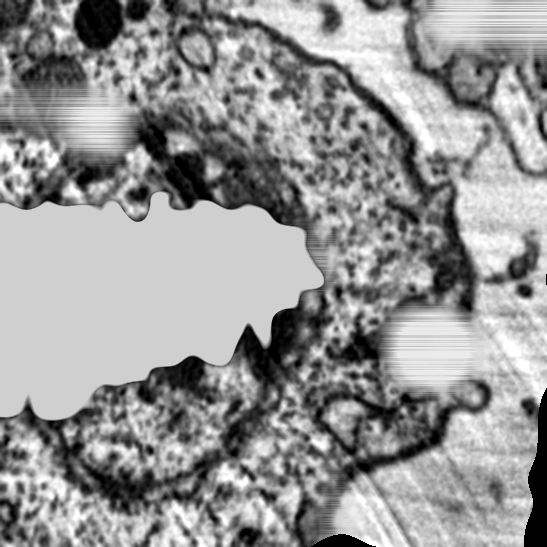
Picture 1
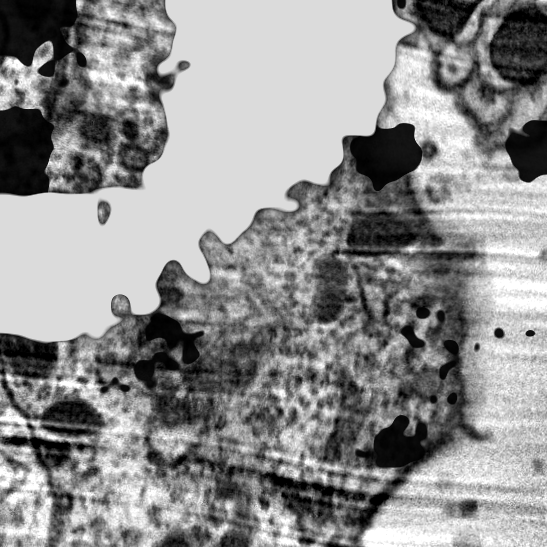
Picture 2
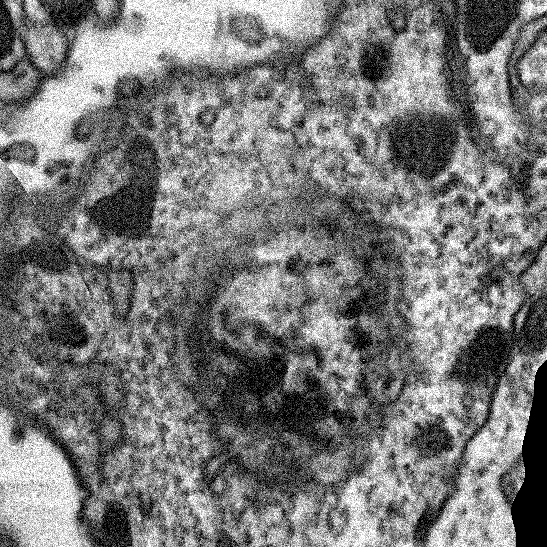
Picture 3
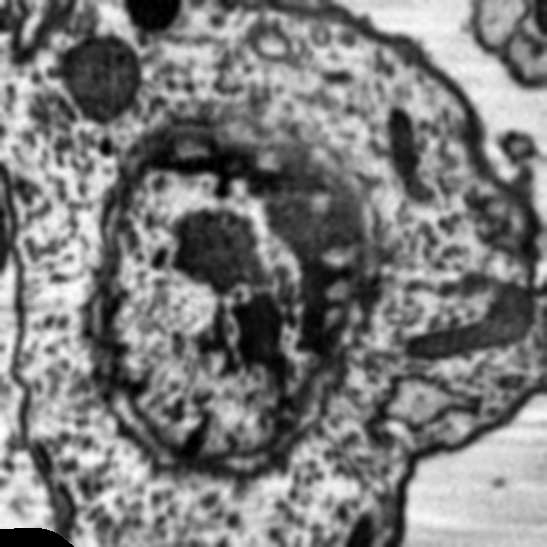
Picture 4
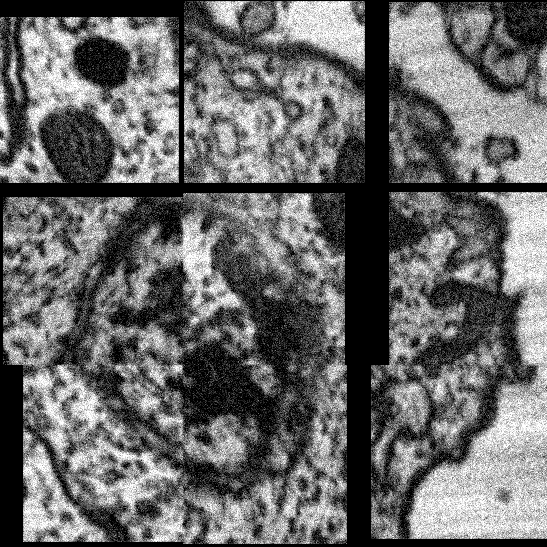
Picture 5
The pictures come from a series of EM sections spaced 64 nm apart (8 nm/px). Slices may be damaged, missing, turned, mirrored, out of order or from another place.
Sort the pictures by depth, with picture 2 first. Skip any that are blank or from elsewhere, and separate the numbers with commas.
2, 3, 5, 4, 1

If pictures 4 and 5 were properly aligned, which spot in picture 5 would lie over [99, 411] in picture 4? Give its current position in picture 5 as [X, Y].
[126, 452]

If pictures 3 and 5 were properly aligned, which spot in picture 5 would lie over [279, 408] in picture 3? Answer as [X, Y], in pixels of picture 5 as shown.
[197, 400]

